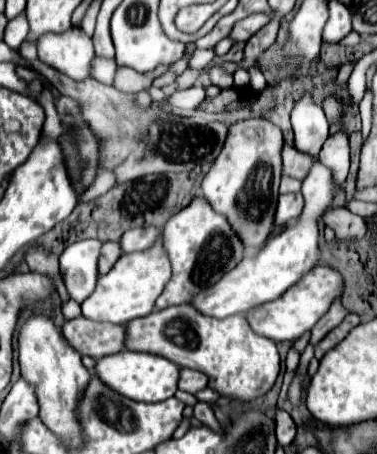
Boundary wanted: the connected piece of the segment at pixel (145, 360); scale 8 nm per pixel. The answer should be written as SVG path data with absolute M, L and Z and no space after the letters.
M123 351L115 355L107 355L95 363L95 373L97 377L107 383L109 389L115 393L129 397L133 401L143 401L143 403L157 403L163 399L169 399L177 391L177 381L179 381L179 367L165 357L151 355L151 353L135 353L135 351Z

